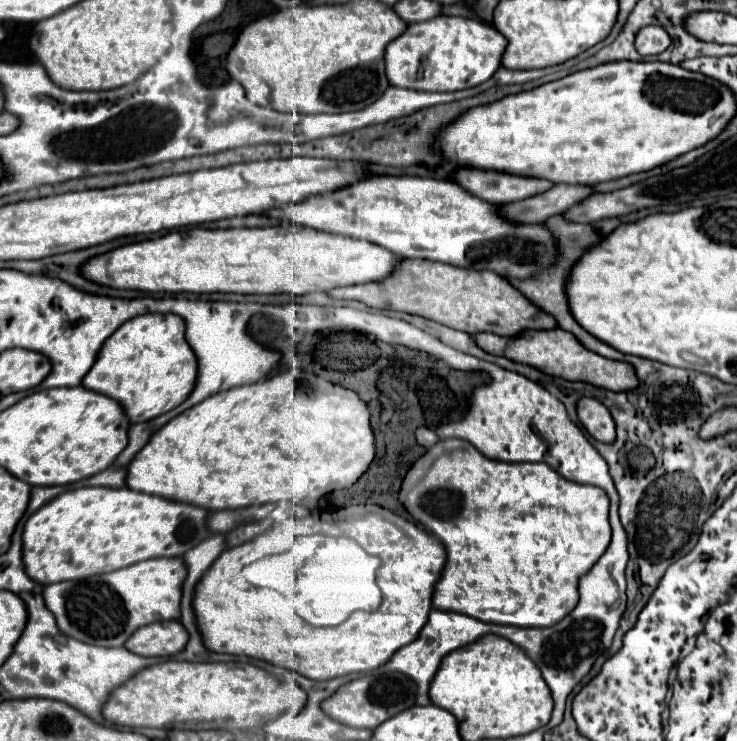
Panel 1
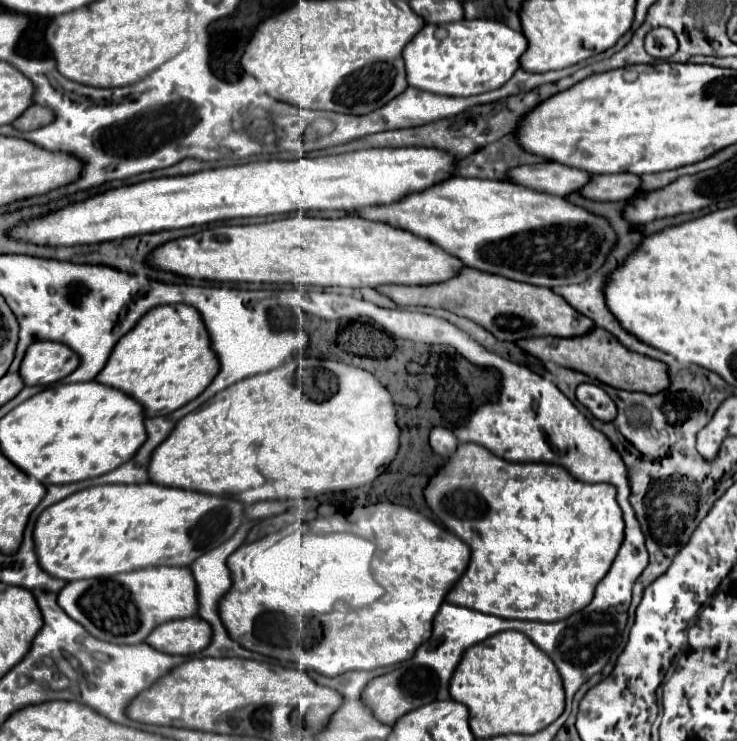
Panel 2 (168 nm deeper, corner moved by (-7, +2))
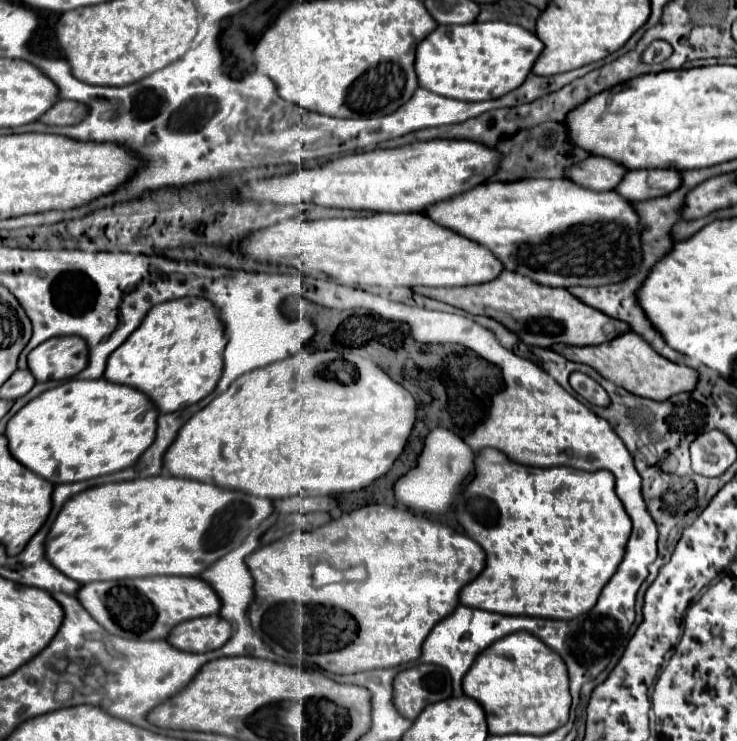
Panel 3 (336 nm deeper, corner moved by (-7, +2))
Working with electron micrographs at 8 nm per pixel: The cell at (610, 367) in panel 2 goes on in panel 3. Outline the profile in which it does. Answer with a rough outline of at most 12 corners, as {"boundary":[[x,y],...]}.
{"boundary":[[636,332],[552,350],[636,396],[692,392],[698,372],[660,356]]}

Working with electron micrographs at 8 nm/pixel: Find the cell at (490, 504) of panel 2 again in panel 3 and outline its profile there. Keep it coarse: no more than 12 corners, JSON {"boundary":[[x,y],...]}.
{"boundary":[[484,448],[456,502],[470,608],[572,620],[632,520],[608,470]]}

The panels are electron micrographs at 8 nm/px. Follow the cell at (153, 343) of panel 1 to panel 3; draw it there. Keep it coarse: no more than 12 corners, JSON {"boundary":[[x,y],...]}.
{"boundary":[[210,300],[156,304],[110,354],[104,378],[162,414],[222,376]]}

